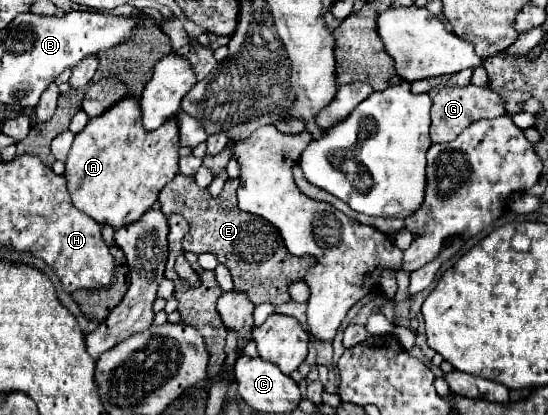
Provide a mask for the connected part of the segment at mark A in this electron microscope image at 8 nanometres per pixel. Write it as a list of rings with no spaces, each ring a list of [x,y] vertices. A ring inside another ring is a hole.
[[[125,98],[123,102],[117,102],[107,114],[101,114],[99,118],[91,118],[83,132],[79,132],[73,140],[73,146],[69,150],[67,162],[65,162],[65,178],[67,178],[67,190],[71,194],[71,202],[77,210],[85,212],[87,216],[95,218],[99,224],[109,224],[111,228],[121,228],[127,224],[133,224],[139,220],[155,202],[159,192],[167,182],[175,178],[177,160],[179,160],[179,130],[175,130],[175,122],[165,122],[155,132],[147,132],[141,126],[141,108],[135,98]]]

